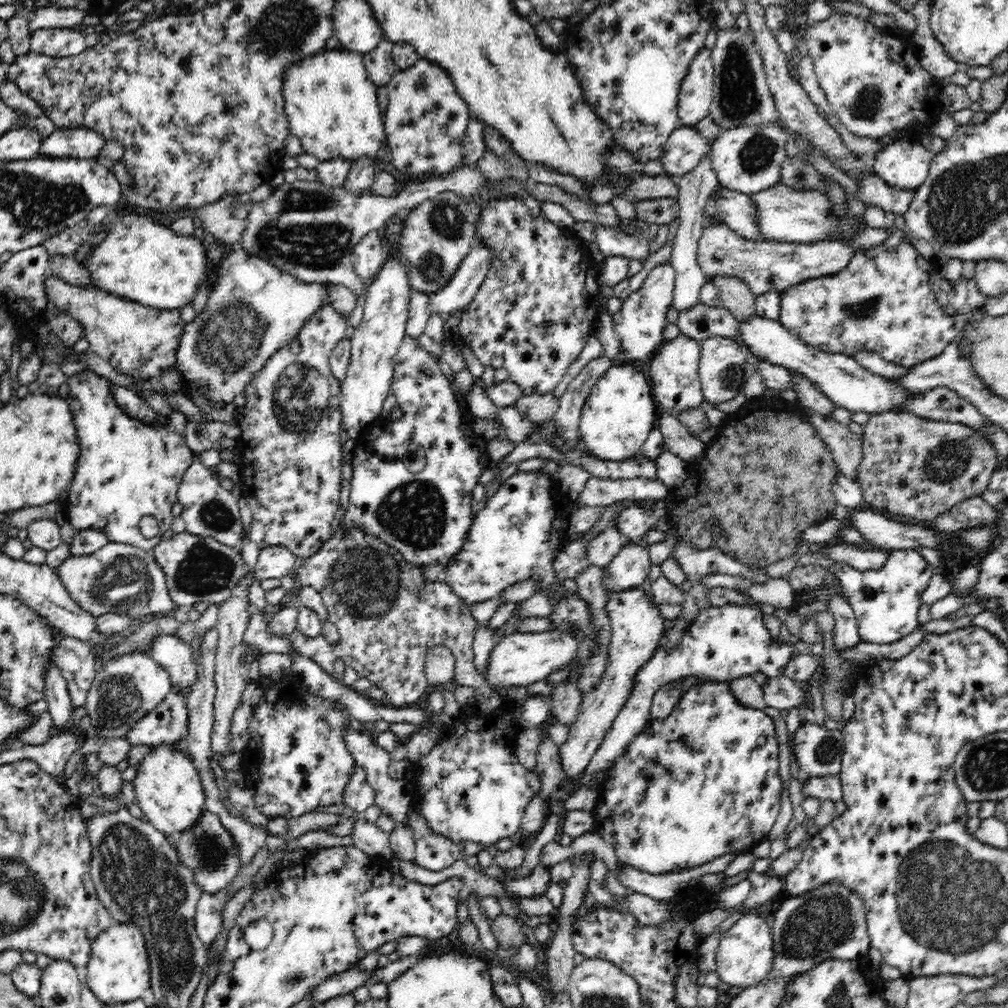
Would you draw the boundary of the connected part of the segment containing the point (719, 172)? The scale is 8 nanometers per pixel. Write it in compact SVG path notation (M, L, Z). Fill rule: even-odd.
M747 124L723 131L716 141L711 142L710 155L719 185L746 195L777 186L781 180L781 167L786 159L784 146L790 136L776 124Z

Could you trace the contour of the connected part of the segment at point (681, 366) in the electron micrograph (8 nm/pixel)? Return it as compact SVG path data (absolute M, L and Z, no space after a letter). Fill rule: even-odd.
M684 333L672 340L666 340L654 353L648 366L648 379L653 398L659 409L674 415L686 409L701 407L705 398L699 378L700 343Z

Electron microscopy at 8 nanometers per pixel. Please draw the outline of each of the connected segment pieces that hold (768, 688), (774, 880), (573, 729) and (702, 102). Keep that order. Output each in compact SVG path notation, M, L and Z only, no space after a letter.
M786 675L768 678L763 686L763 699L767 706L776 710L792 710L806 702L806 695L796 683Z
M751 871L748 875L748 880L750 880L752 884L749 895L740 906L732 908L734 912L742 912L757 908L759 905L768 902L768 900L772 898L785 895L783 888L784 879L772 873L758 874L755 871Z
M640 586L624 592L610 593L608 589L606 592L608 603L605 610L610 618L612 632L608 650L609 662L600 682L590 692L582 693L578 718L569 726L566 742L559 746L560 764L565 780L578 780L582 776L582 770L588 766L588 762L600 748L604 736L630 696L637 670L646 666L650 658L654 658L656 648L660 646L660 638L670 627L669 621L660 614L660 604L656 604L654 598L648 598L645 592L640 591Z
M703 47L690 63L679 92L678 117L683 127L695 127L710 115L715 68L711 50Z

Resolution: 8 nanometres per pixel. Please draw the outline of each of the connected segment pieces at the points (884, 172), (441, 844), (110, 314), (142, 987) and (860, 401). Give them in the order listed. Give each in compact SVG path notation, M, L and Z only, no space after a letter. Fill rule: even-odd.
M898 140L875 154L873 172L892 187L915 190L927 180L934 157L921 142Z
M410 809L407 821L401 826L408 827L415 838L415 857L413 863L428 871L442 871L464 856L458 849L458 843L436 833L426 825L426 819L418 809Z
M47 275L44 280L47 302L70 317L76 318L89 342L89 352L96 352L118 372L138 382L151 378L160 380L162 372L176 364L176 352L184 334L185 322L179 310L160 310L128 299L121 299L100 288L72 286L57 275Z
M118 923L94 939L87 962L86 980L95 997L105 1005L126 1003L141 999L144 992L151 988L149 970L150 961L141 928Z
M754 314L750 320L746 320L746 322L739 322L738 321L738 334L742 338L742 340L745 342L747 347L750 349L750 351L753 353L753 356L756 357L757 360L762 359L762 362L768 361L772 364L777 364L778 366L783 366L784 368L788 369L790 372L796 371L798 374L802 373L807 380L810 380L812 384L814 384L814 387L820 391L824 396L827 396L835 404L838 408L846 408L846 410L850 410L850 412L868 412L870 415L874 415L875 413L880 414L880 412L899 412L900 411L900 404L904 402L904 400L908 400L908 398L912 398L913 395L912 391L908 391L904 389L902 386L899 386L899 384L895 384L895 382L892 382L890 379L883 378L882 376L872 373L868 371L866 368L863 368L858 362L853 359L852 356L846 356L844 354L836 354L832 352L822 352L821 350L816 350L815 348L812 348L811 346L808 346L803 340L800 340L797 335L792 334L791 332L788 332L784 326L782 326L782 323L778 320L770 320L766 319L765 317L758 316L757 314Z

